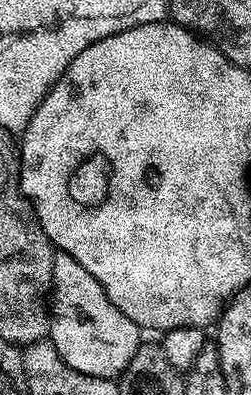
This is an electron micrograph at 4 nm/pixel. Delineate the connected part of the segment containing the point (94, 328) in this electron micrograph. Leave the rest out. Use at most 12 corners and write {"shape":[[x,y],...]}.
{"shape":[[55,254],[49,341],[85,376],[118,379],[141,328]]}

